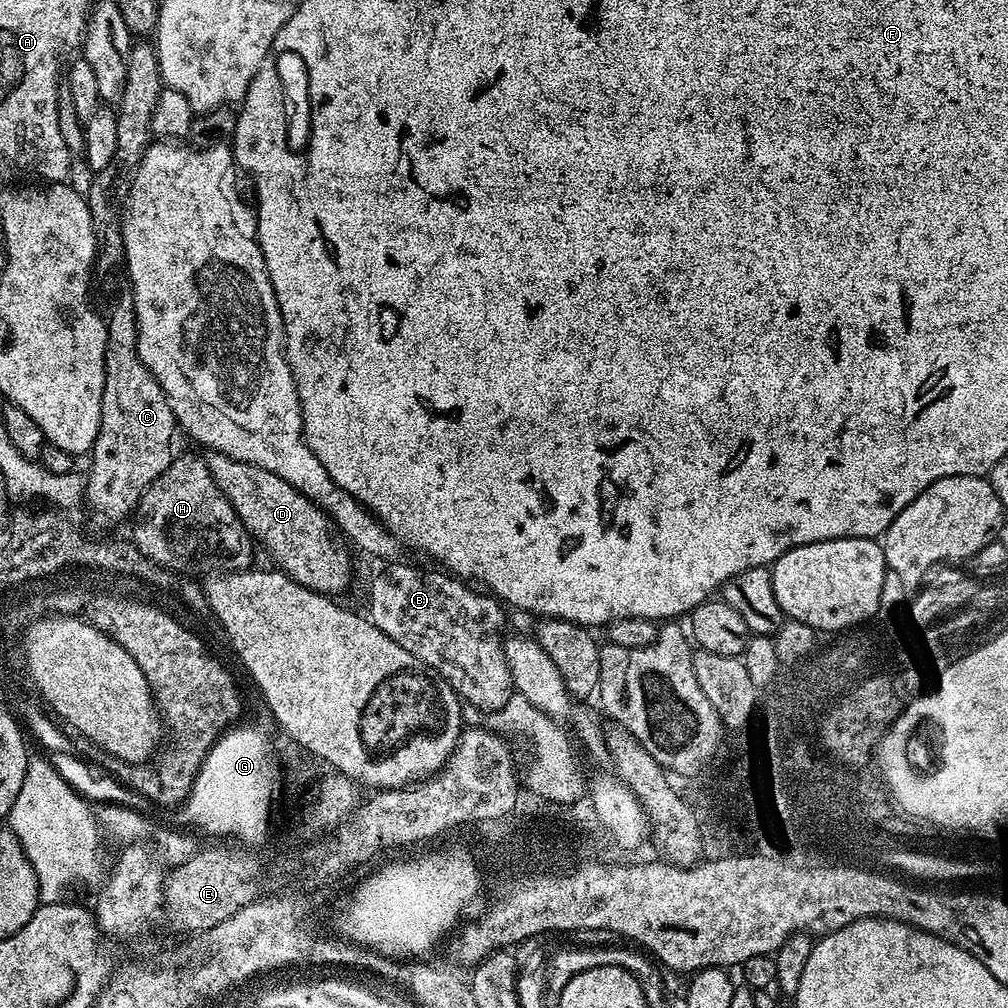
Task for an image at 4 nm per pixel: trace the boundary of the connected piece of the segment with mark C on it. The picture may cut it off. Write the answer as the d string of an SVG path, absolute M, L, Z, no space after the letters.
M131 291L124 293L112 304L112 309L106 312L108 333L106 334L106 358L104 359L104 389L102 390L102 418L98 438L90 453L92 470L86 478L86 492L92 495L97 508L104 508L111 512L111 516L120 516L131 508L136 496L144 484L153 484L170 466L174 459L172 452L172 435L178 432L178 425L174 414L170 410L170 402L158 386L154 374L146 370L142 358L138 358L138 326L136 325L136 311Z

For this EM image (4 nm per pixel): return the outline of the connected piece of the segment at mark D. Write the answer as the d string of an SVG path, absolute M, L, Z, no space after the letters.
M211 450L205 453L204 459L215 484L234 506L249 533L264 544L275 565L300 585L339 597L339 592L352 582L352 560L349 552L332 536L332 524L324 512L270 470Z

